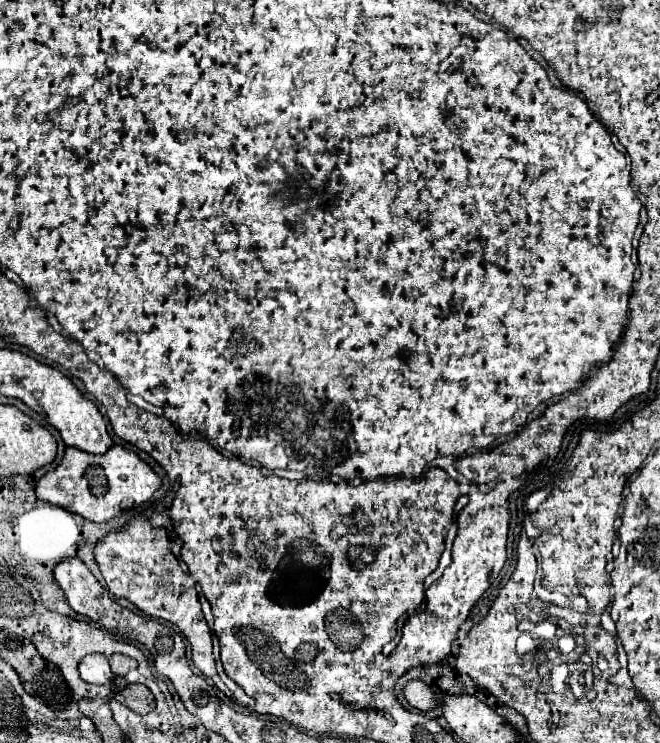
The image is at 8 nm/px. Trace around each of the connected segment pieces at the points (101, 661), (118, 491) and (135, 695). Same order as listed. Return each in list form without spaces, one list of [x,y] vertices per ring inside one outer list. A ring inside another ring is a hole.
[[[88,654],[78,664],[80,678],[90,684],[106,684],[112,678],[112,670],[108,658],[104,654]]]
[[[112,446],[106,454],[88,454],[78,448],[66,448],[60,466],[40,478],[36,496],[42,502],[58,504],[64,510],[74,512],[86,520],[106,522],[148,502],[160,486],[162,482],[156,472],[144,460],[140,460],[136,452],[124,446]],[[64,480],[70,482],[70,488],[62,486]]]
[[[130,684],[116,694],[116,700],[134,710],[136,714],[148,714],[156,708],[154,694],[144,684]]]

